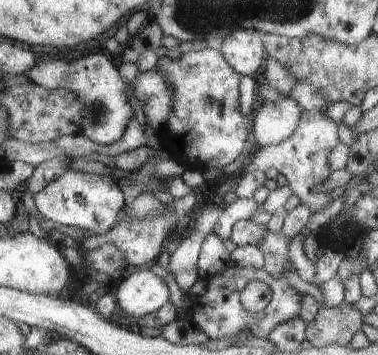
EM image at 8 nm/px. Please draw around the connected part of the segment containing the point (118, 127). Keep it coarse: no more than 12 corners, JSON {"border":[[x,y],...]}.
{"border":[[113,57],[48,59],[25,71],[84,104],[88,145],[117,142],[134,109]]}

